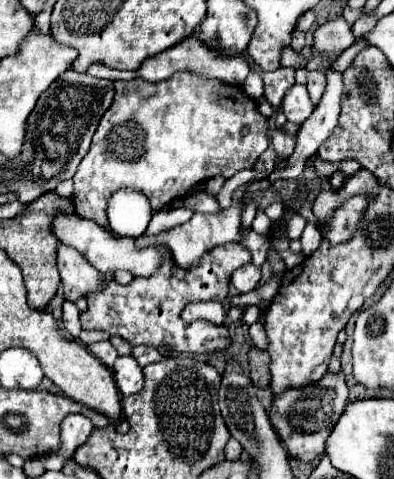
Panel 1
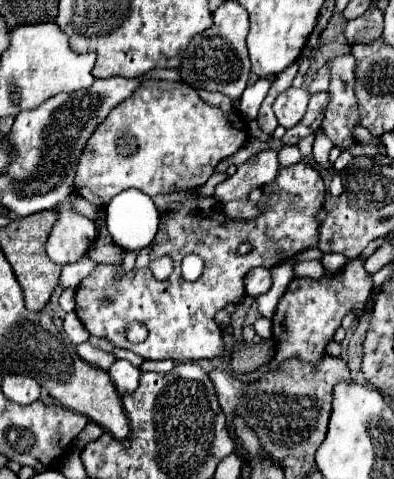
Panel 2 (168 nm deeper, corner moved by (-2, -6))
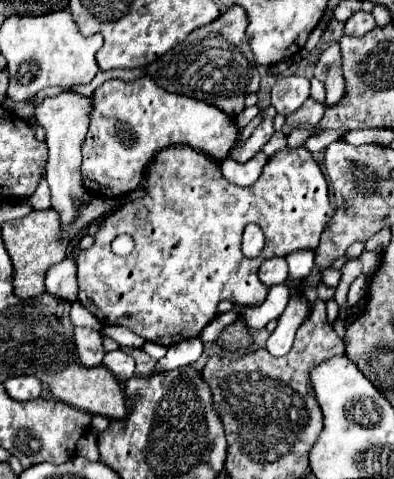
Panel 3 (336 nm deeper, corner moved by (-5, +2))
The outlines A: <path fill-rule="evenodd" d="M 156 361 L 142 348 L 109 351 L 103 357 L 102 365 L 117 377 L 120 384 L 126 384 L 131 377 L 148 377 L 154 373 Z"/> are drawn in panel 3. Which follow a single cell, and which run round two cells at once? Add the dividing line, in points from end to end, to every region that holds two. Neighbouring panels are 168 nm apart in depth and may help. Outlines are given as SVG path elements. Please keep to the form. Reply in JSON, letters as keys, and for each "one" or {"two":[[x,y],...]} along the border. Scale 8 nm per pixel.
{"A":{"two":[[124,349],[135,362],[134,376]]}}

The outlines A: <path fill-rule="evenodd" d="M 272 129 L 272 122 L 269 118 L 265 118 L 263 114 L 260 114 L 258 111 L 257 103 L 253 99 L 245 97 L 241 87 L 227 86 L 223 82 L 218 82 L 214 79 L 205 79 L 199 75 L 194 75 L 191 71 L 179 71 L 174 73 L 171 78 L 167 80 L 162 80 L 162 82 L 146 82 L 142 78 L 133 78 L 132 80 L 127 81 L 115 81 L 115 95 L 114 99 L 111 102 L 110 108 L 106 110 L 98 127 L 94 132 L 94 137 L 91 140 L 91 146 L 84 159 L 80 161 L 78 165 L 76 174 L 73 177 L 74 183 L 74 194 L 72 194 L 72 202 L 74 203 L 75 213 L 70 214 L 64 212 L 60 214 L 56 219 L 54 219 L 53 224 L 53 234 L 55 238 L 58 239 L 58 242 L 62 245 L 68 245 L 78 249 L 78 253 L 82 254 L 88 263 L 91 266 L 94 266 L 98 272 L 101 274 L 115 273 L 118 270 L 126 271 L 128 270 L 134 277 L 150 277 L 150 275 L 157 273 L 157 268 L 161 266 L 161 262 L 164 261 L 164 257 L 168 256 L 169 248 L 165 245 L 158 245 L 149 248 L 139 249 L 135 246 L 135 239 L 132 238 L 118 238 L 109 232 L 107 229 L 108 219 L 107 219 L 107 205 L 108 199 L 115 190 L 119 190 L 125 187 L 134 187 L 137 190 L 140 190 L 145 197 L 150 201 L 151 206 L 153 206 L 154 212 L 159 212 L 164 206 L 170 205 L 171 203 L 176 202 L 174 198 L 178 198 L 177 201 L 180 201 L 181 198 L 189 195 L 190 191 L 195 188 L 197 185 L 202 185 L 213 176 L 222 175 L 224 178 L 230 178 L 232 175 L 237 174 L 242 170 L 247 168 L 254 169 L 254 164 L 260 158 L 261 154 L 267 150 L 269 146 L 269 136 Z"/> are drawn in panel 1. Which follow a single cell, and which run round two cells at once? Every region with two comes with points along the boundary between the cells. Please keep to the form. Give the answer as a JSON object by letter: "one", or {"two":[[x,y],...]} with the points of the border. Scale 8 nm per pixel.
{"A":{"two":[[75,213],[95,221],[106,229]]}}

